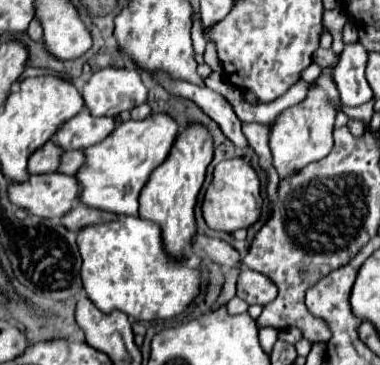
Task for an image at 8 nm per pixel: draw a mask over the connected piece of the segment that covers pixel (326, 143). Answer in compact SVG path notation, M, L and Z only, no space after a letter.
M324 68L322 76L316 80L314 88L310 88L308 98L288 110L284 110L274 126L272 126L272 134L270 134L270 150L274 156L274 168L278 172L278 176L290 178L294 174L298 174L304 166L308 166L310 162L322 160L324 156L328 156L328 152L332 150L332 128L334 128L334 118L336 118L336 104L340 102L340 96L336 92L336 84L332 82L332 70Z

